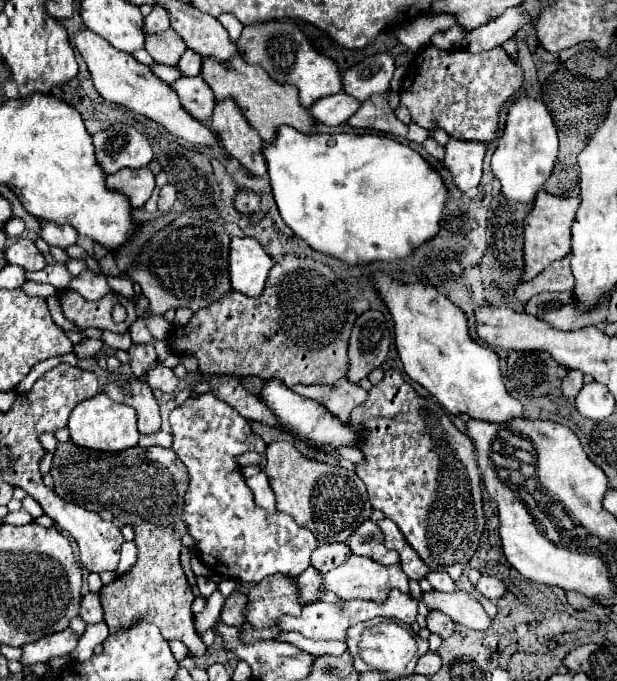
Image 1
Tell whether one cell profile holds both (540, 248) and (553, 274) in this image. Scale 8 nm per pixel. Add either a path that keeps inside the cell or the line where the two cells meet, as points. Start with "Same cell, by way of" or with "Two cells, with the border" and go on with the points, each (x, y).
Two cells, with the border (519, 284), (531, 281), (548, 267), (550, 263), (559, 261), (566, 257), (566, 255), (571, 254)

